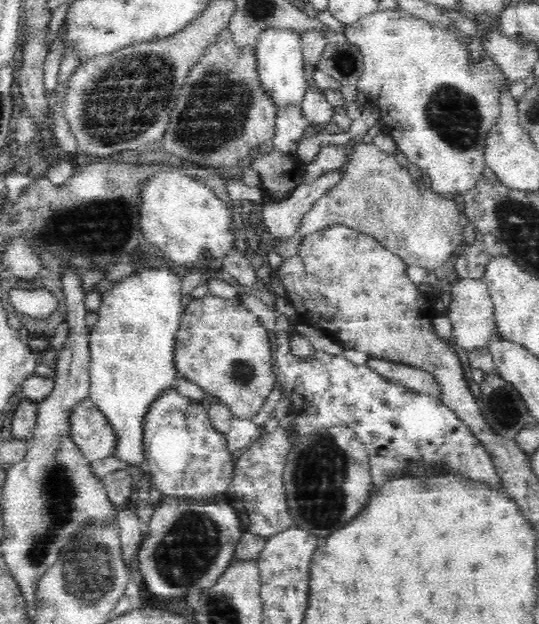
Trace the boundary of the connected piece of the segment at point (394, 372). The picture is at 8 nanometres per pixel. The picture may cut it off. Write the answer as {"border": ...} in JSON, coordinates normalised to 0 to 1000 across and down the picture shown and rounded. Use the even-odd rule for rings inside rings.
{"border":[[[690,572],[683,577],[681,587],[703,596],[705,601],[718,603],[720,607],[731,607],[753,620],[814,638],[816,615],[805,607],[801,598],[787,590],[768,588],[735,577]]]}

